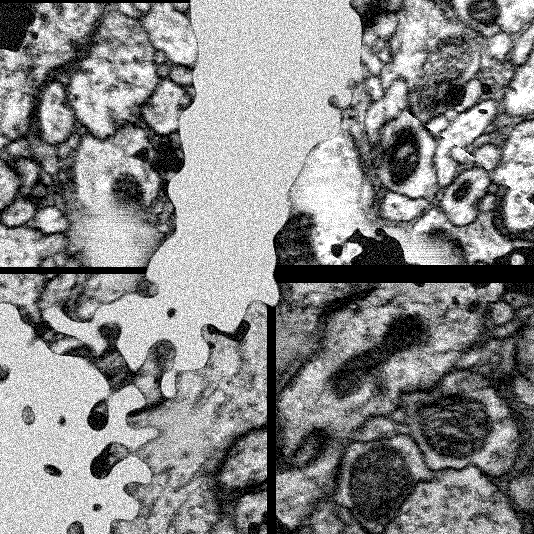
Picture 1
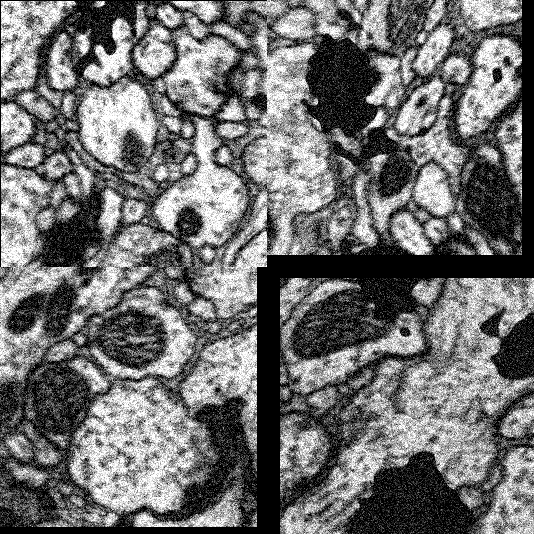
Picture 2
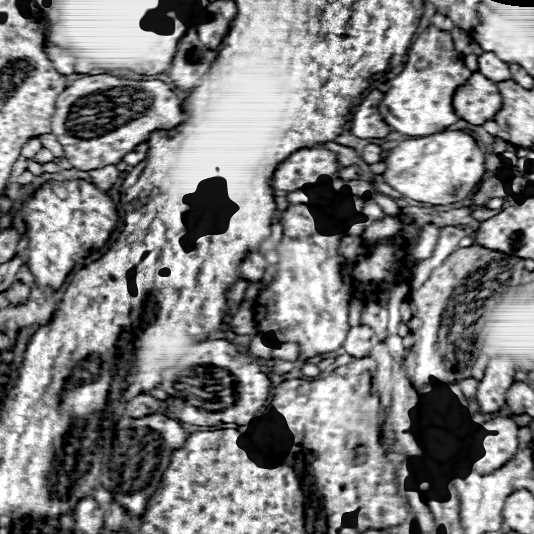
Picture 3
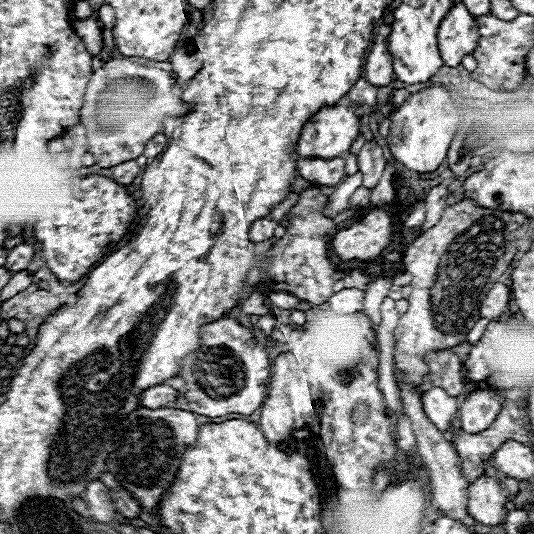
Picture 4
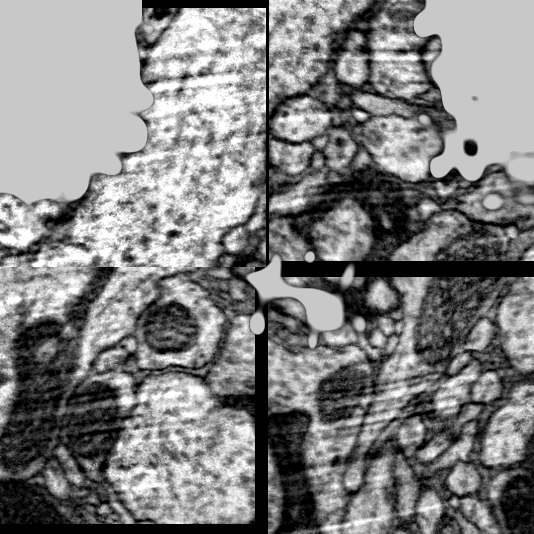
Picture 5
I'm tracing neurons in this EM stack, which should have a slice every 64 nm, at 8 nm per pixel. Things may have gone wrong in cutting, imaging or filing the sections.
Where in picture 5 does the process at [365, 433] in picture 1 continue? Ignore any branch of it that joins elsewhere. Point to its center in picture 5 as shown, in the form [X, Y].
[112, 358]

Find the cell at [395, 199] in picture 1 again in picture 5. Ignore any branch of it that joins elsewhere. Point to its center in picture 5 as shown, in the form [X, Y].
[411, 435]

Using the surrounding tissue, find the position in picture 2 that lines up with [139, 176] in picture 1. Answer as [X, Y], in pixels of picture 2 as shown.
[140, 123]

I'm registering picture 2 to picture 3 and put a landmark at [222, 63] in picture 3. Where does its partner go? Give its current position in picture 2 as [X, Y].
[452, 284]

